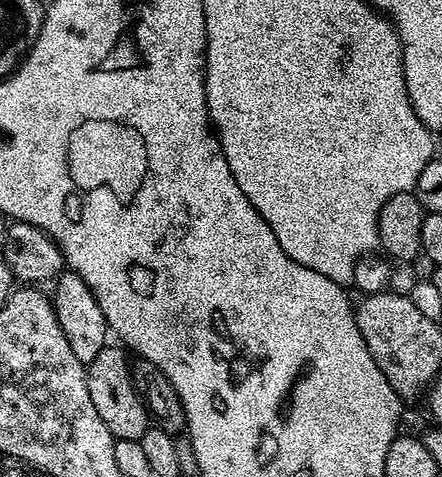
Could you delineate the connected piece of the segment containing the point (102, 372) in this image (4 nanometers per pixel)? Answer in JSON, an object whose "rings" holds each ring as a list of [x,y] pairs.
{"rings":[[[106,346],[99,350],[95,362],[87,365],[87,390],[91,393],[91,402],[95,405],[99,418],[103,418],[103,426],[111,430],[114,440],[140,440],[144,432],[151,427],[149,412],[133,384],[133,370],[126,349],[116,347]]]}

